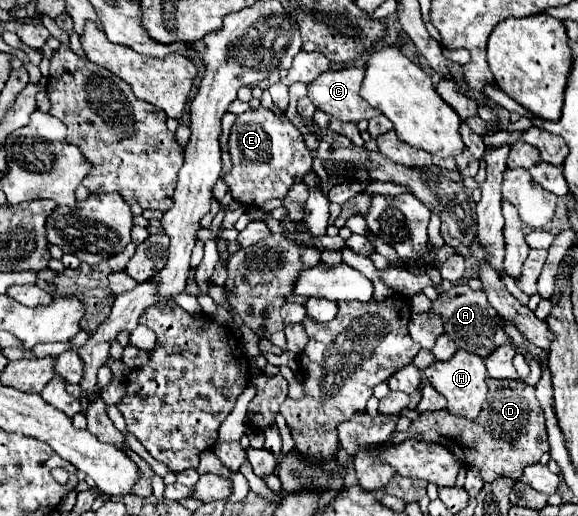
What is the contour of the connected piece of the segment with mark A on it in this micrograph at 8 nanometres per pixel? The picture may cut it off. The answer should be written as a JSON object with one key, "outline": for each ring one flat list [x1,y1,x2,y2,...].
{"outline":[[455,285,449,291,443,291,437,301,433,301,429,313,435,313,443,319,443,329,453,337,459,349,475,353,479,357,491,355,499,345,511,345,511,339,503,331,503,319,489,305,487,295,483,291,471,291,469,285]]}

